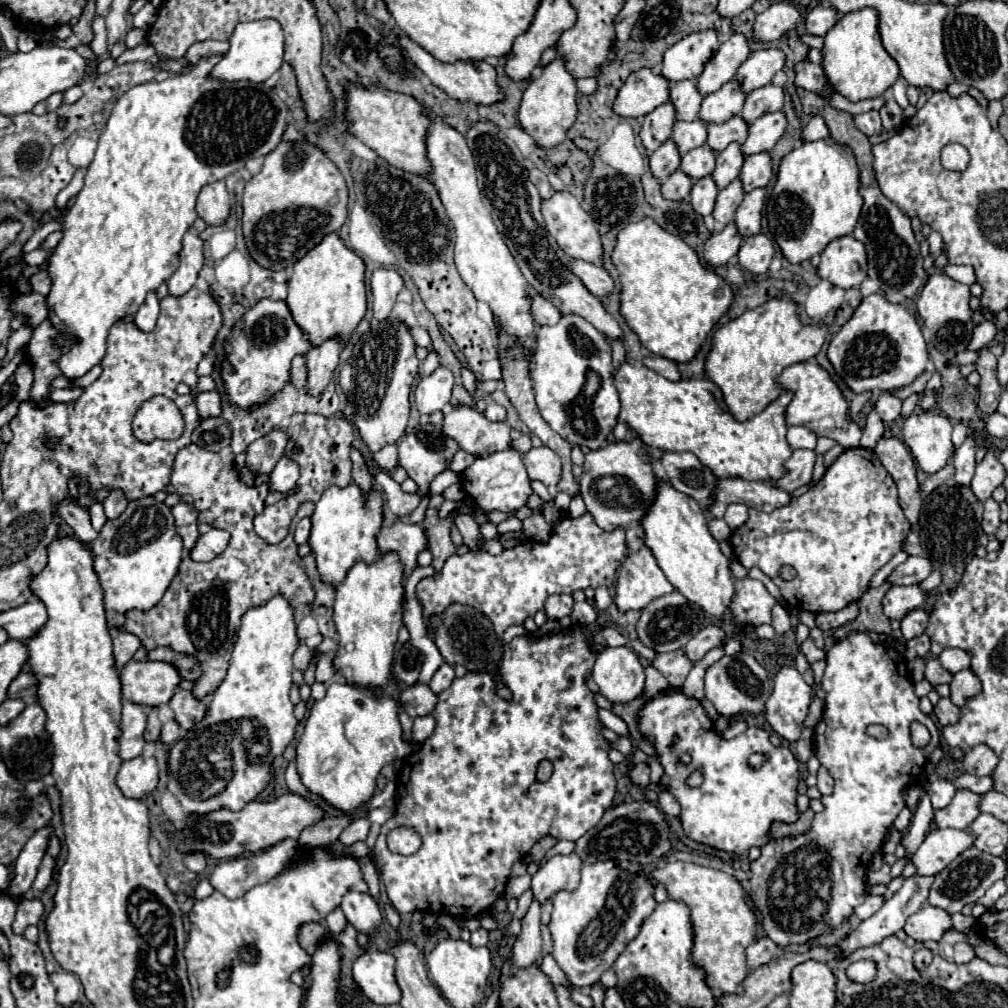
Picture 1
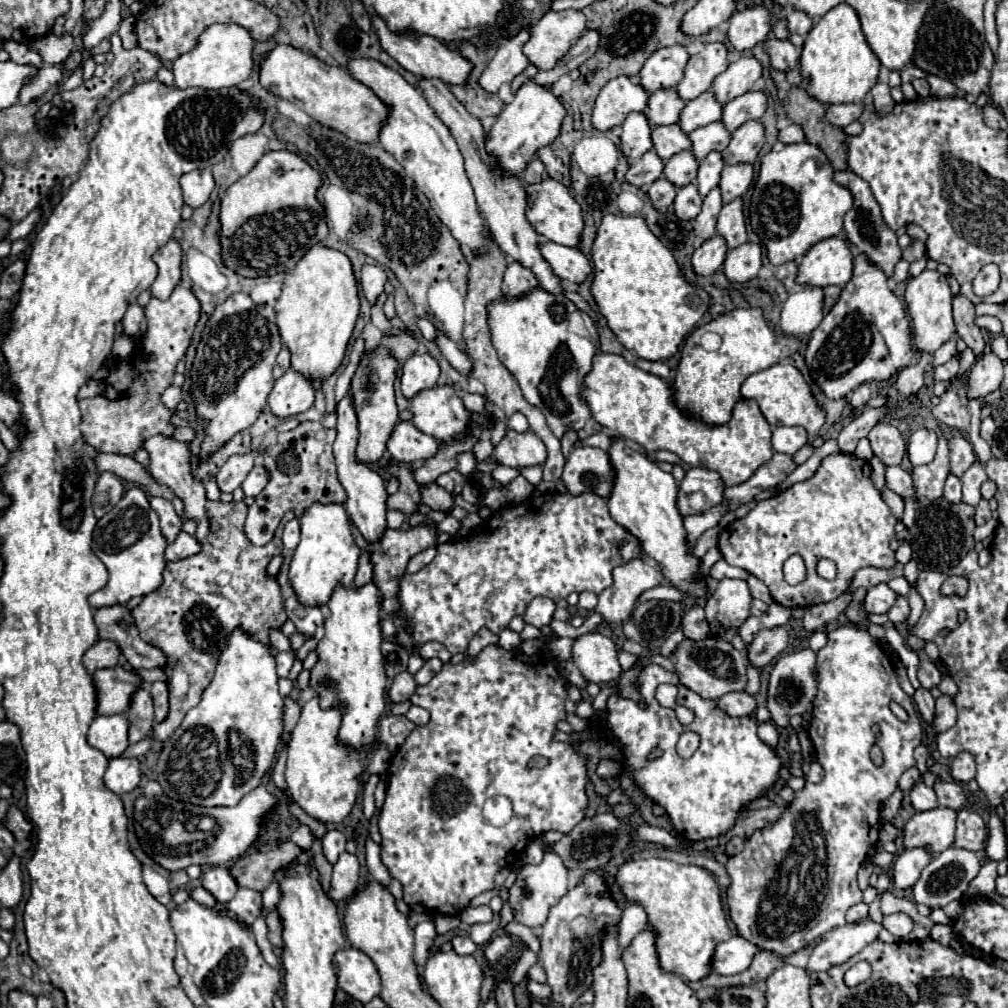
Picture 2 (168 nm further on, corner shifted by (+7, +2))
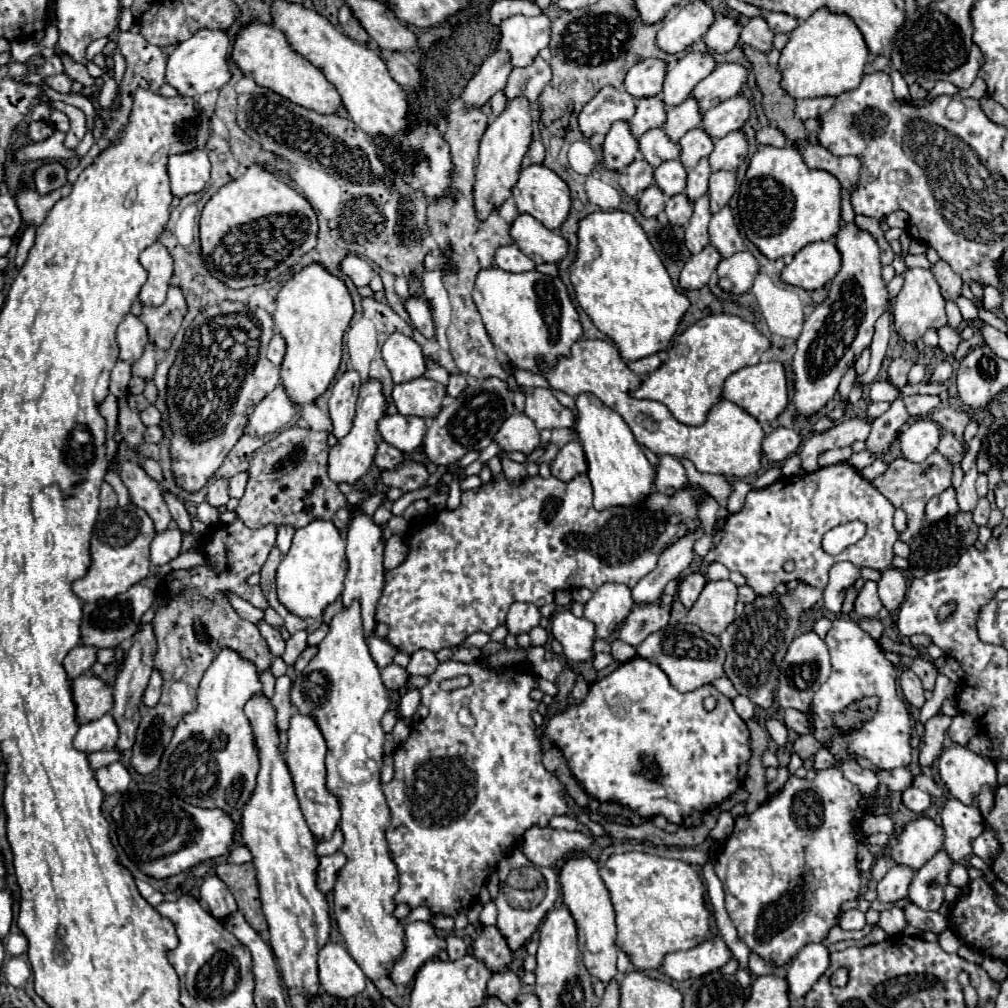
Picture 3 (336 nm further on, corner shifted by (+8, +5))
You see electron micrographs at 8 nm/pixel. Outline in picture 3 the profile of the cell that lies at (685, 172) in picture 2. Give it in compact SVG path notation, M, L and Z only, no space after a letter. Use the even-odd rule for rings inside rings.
M669 160L655 168L653 178L665 196L675 196L685 190L685 174L687 170L681 166L679 160Z

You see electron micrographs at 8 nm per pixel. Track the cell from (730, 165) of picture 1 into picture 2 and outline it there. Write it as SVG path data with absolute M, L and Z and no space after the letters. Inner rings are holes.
M712 151L704 161L700 161L700 169L698 169L698 189L702 193L702 197L718 187L720 183L720 173L724 169L724 159L722 159L722 153L720 151Z

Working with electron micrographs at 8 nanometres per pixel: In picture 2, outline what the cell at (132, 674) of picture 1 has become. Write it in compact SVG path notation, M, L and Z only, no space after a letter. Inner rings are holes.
M126 667L98 669L94 683L98 685L98 715L128 713L134 693L144 685L142 677Z

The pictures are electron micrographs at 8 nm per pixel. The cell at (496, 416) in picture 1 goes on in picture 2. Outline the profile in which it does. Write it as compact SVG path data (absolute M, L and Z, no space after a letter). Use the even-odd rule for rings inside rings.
M466 393L466 395L462 395L462 401L474 413L482 413L484 411L484 399L482 399L482 395L470 395L470 393Z

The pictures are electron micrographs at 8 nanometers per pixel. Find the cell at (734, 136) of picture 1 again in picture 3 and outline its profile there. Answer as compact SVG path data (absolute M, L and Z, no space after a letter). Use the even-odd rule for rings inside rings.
M695 128L695 130L689 130L677 144L681 148L681 154L679 154L681 164L685 168L693 168L701 158L711 154L715 142L701 128Z

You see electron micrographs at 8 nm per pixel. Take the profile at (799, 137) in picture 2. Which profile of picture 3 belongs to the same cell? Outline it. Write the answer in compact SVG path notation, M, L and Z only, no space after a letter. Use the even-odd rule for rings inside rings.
M765 126L755 134L755 140L761 146L775 146L775 148L783 148L787 144L785 134L781 134L781 130L777 130L775 126Z

